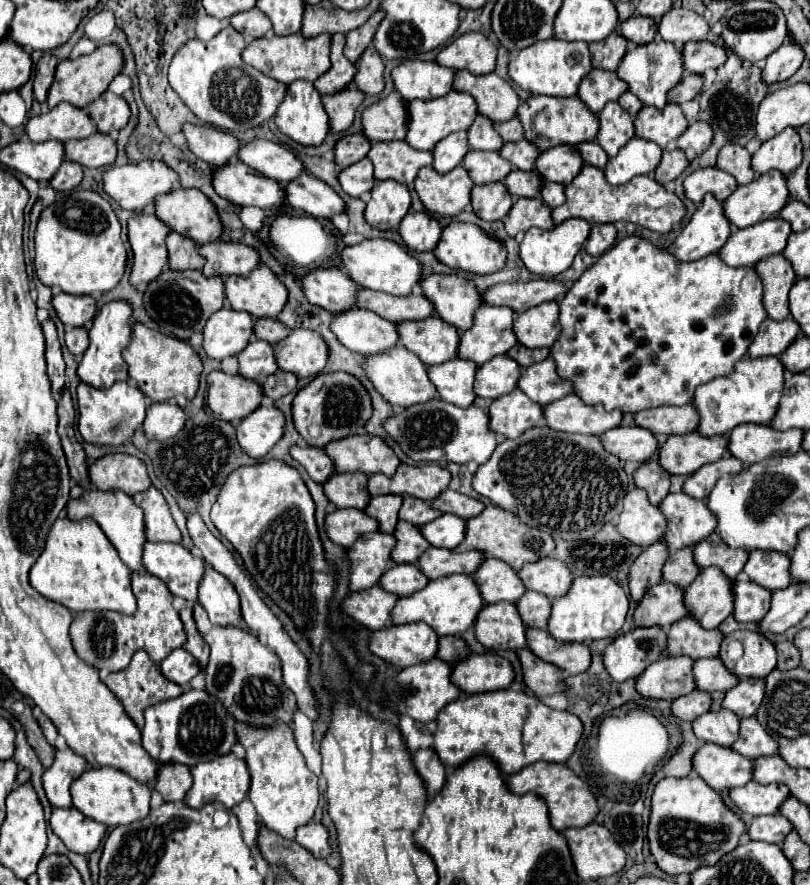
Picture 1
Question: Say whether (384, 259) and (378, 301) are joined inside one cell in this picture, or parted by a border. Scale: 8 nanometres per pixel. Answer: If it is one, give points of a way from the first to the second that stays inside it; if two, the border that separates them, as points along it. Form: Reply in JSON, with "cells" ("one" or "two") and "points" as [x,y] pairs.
{"cells":"two","points":[[361,288],[369,288],[373,291],[386,292],[386,294],[394,296],[409,296],[415,293],[415,291],[419,290]]}

